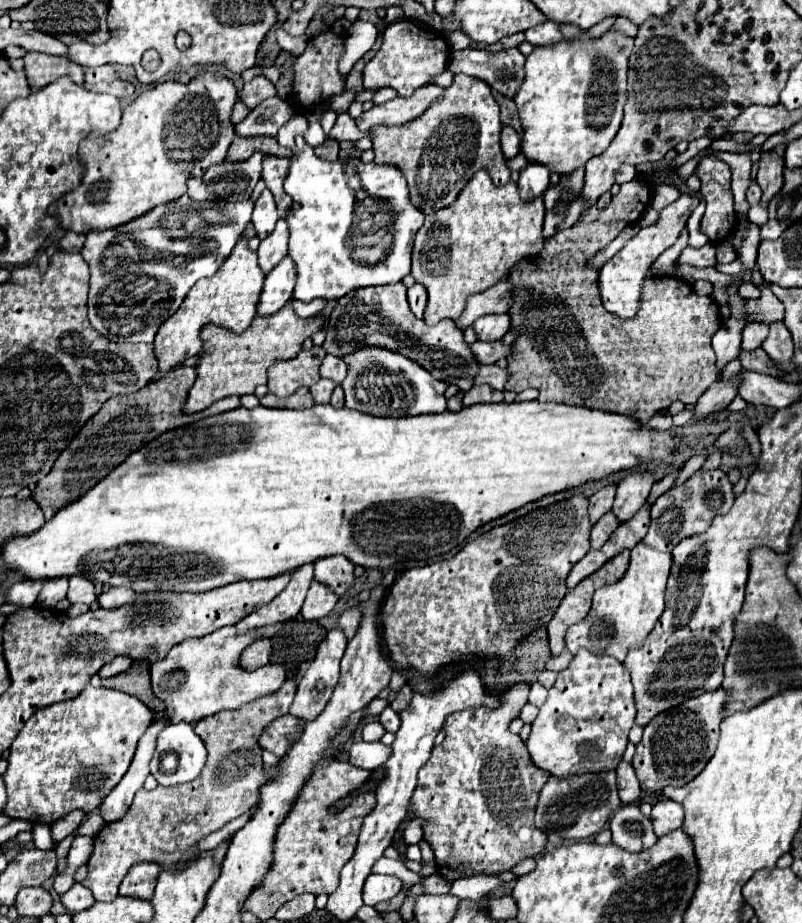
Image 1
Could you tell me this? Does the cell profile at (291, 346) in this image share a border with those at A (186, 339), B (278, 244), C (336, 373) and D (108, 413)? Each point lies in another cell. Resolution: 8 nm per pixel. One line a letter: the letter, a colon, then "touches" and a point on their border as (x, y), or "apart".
A: touches (222, 328)
B: apart
C: apart
D: touches (208, 406)

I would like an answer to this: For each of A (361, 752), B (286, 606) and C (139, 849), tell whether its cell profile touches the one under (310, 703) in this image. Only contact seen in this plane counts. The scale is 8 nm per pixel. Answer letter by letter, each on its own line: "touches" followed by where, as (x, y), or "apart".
A: apart
B: apart
C: touches (294, 697)

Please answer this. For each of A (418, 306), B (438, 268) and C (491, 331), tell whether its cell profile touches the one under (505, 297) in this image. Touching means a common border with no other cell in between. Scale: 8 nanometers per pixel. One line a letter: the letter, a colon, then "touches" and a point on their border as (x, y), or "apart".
A: apart
B: touches (477, 293)
C: touches (487, 314)

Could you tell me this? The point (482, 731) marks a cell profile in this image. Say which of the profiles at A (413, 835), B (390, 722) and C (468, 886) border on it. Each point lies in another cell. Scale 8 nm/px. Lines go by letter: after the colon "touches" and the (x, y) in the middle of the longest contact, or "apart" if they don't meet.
A: touches (423, 825)
B: apart
C: touches (475, 875)

